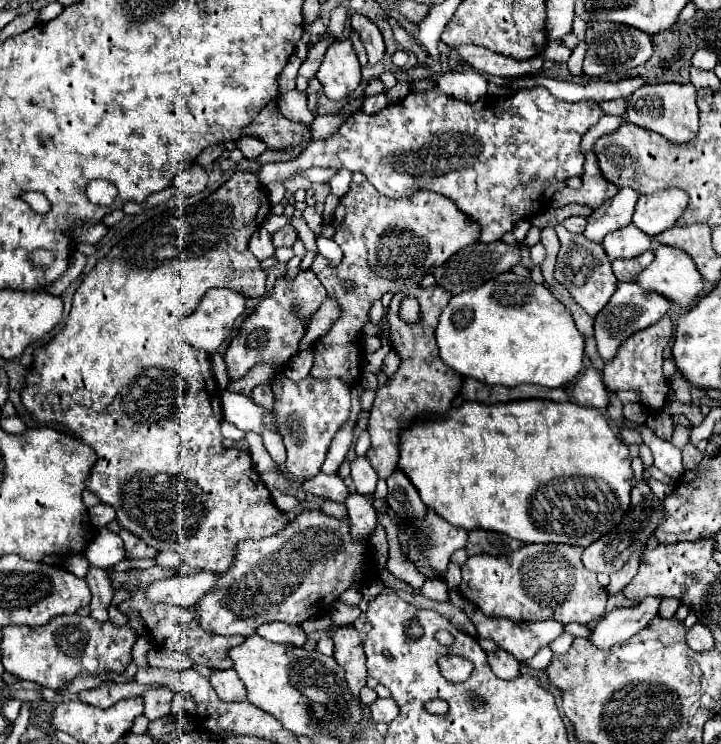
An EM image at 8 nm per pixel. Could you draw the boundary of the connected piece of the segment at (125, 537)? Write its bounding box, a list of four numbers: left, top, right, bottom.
[118,531,156,561]

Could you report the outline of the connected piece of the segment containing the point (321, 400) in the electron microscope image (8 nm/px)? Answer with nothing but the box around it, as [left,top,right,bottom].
[272,375,350,481]

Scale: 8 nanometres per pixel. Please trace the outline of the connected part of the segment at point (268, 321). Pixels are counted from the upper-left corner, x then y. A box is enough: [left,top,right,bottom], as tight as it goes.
[224,269,326,381]

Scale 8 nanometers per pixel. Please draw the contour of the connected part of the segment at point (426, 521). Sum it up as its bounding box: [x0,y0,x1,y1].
[388,509,466,579]

